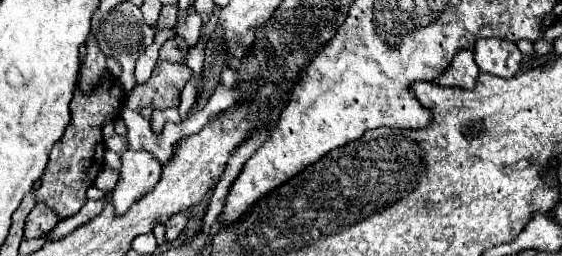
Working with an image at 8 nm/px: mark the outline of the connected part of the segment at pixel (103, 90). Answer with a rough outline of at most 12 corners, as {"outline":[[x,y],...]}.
{"outline":[[111,75],[79,87],[71,123],[35,191],[59,219],[77,213],[105,167],[101,127],[123,105]]}

